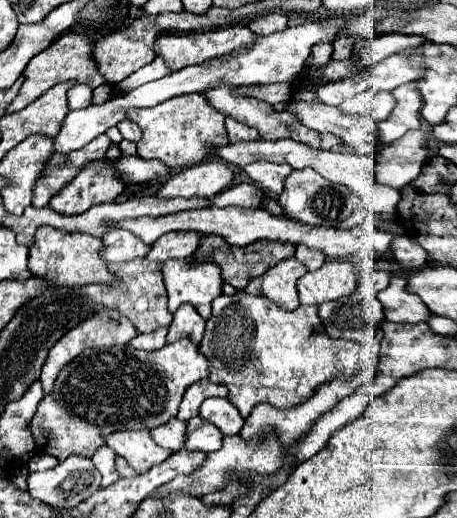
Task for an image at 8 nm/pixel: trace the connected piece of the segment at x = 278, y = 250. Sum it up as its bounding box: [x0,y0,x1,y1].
[195,235,295,291]

